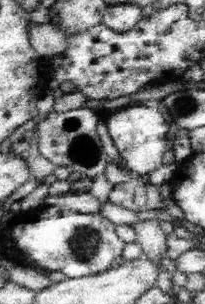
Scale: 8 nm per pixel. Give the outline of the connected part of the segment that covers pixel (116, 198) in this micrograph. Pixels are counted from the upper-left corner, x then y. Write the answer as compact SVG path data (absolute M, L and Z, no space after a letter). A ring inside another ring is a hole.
M133 176L130 180L115 184L109 193L108 200L138 213L165 206L173 220L183 221L184 219L184 215L174 204L172 197L164 199L160 193L160 187L150 183L142 176Z

